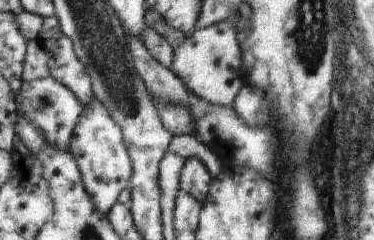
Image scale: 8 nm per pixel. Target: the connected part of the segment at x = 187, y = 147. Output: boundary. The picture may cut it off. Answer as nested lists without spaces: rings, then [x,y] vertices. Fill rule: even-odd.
[[[174,134],[169,143],[169,150],[184,159],[195,157],[199,159],[208,170],[213,180],[221,178],[221,162],[218,155],[207,145],[198,141],[190,134]]]

